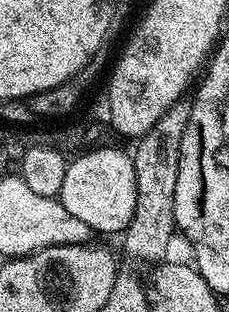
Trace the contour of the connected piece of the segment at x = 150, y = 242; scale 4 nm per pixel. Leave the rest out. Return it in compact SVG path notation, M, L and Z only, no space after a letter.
M181 99L166 113L158 123L144 133L144 136L135 142L136 153L131 154L134 175L136 176L136 202L134 203L134 215L125 229L122 240L124 240L124 251L132 261L140 263L163 262L171 243L173 235L176 235L176 216L174 215L174 191L178 187L178 167L180 166L180 148L182 147L182 135L186 131L186 123L190 123L191 100Z

